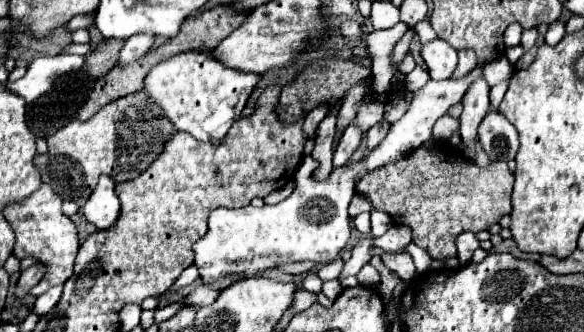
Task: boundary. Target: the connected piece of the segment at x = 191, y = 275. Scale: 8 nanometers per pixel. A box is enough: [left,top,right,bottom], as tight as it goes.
[171,264,199,290]

